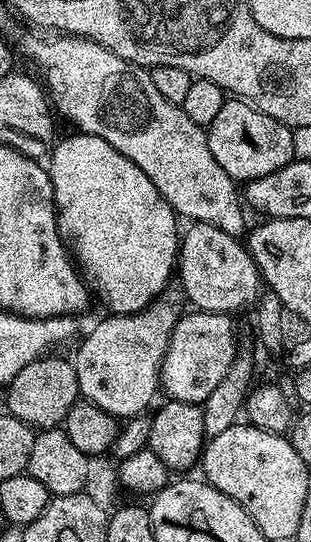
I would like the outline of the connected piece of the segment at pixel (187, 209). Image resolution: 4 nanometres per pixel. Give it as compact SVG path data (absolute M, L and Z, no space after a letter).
M36 35L24 41L24 49L28 57L44 72L43 84L50 94L51 104L55 112L60 113L68 121L76 124L81 133L98 135L98 139L106 139L110 147L114 147L126 159L130 159L158 187L158 191L170 203L172 210L181 218L189 217L189 222L210 223L226 235L240 239L245 236L244 213L246 209L238 200L238 189L231 177L218 167L214 155L210 155L210 143L205 126L194 123L190 115L186 115L183 107L162 99L162 94L150 83L148 69L130 63L114 51L102 47L96 41L86 37L71 35Z

